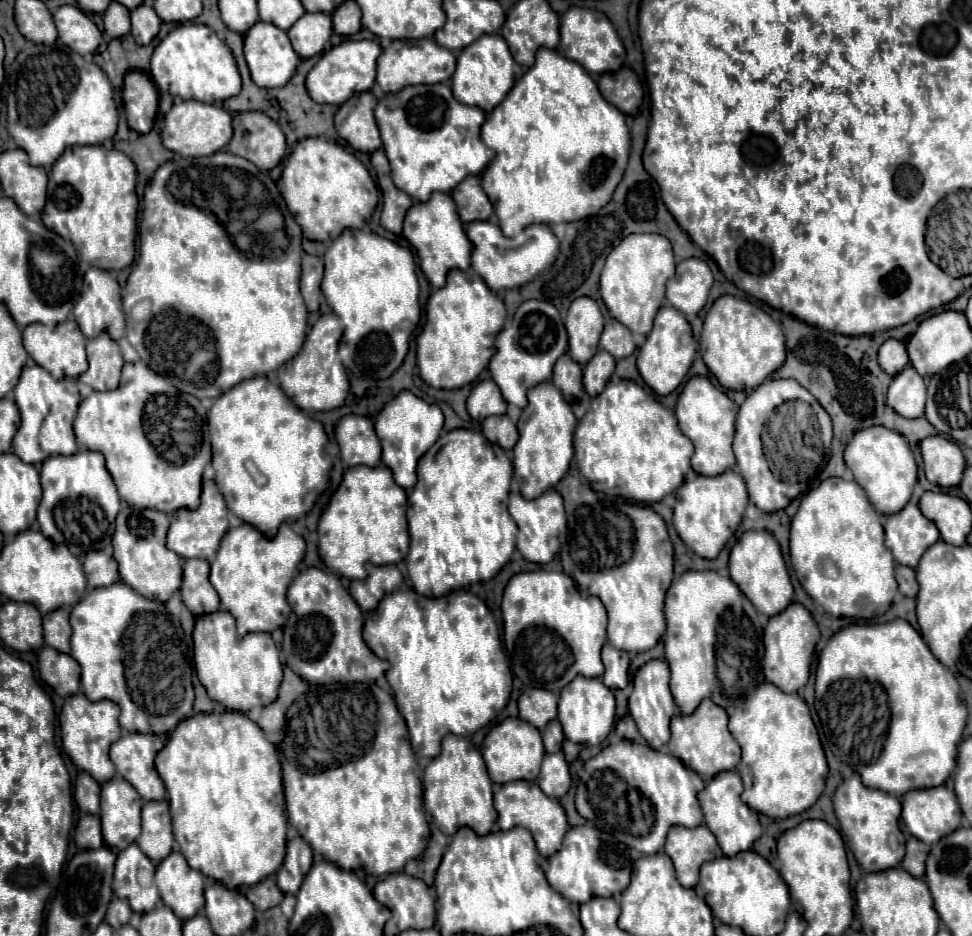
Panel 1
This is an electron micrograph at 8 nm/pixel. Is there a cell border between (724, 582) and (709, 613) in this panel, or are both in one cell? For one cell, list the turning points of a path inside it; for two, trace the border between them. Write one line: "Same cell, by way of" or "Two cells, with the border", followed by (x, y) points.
Same cell, by way of (707, 596)

